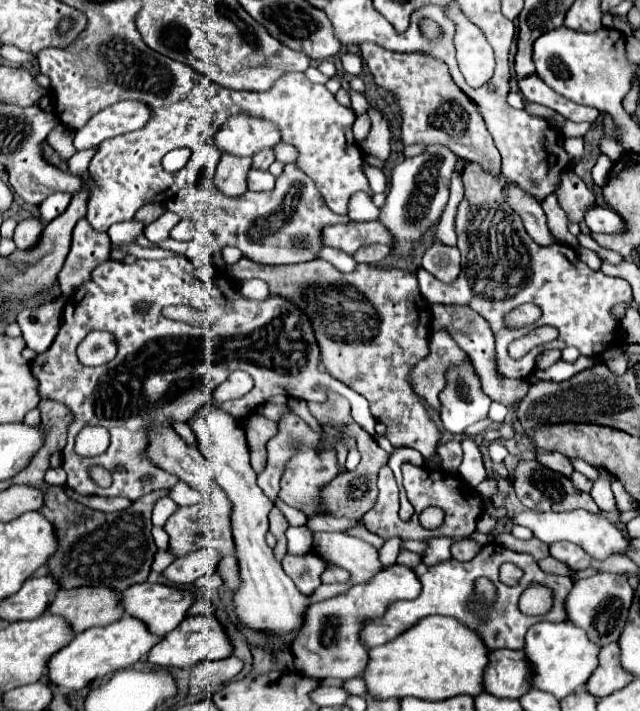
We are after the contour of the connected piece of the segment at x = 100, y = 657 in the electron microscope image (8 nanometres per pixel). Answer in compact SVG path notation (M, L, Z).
M123 615L119 621L111 625L93 627L75 635L67 647L51 655L51 659L47 661L47 677L51 683L59 687L79 691L95 679L103 679L105 675L111 675L119 669L127 669L139 659L145 659L149 649L157 643L159 643L159 637L149 633L147 627L139 623L139 619Z

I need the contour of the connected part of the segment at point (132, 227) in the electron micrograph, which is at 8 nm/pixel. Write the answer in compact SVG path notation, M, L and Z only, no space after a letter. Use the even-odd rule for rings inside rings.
M131 219L131 221L123 221L123 223L115 223L113 227L110 227L107 234L112 244L117 246L127 245L129 243L135 243L135 239L143 233L145 225L137 219Z

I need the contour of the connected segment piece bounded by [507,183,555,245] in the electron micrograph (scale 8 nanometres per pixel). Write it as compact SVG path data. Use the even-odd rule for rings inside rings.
M509 183L507 185L507 203L511 203L511 209L521 215L527 233L539 245L555 243L555 237L547 229L545 213L533 195L527 195L527 191L519 191L519 187L515 187L515 183Z

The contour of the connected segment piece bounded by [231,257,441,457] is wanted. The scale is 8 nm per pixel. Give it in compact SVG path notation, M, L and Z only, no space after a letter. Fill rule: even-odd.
M241 257L231 273L239 279L265 281L271 295L291 299L307 313L319 343L321 363L335 379L369 401L373 417L387 425L387 439L393 447L413 447L423 457L435 453L441 433L407 381L409 369L427 355L427 325L431 321L415 273L373 269L371 265L357 265L355 271L343 273L321 259L295 265L259 265L247 257ZM357 287L365 287L365 295Z

